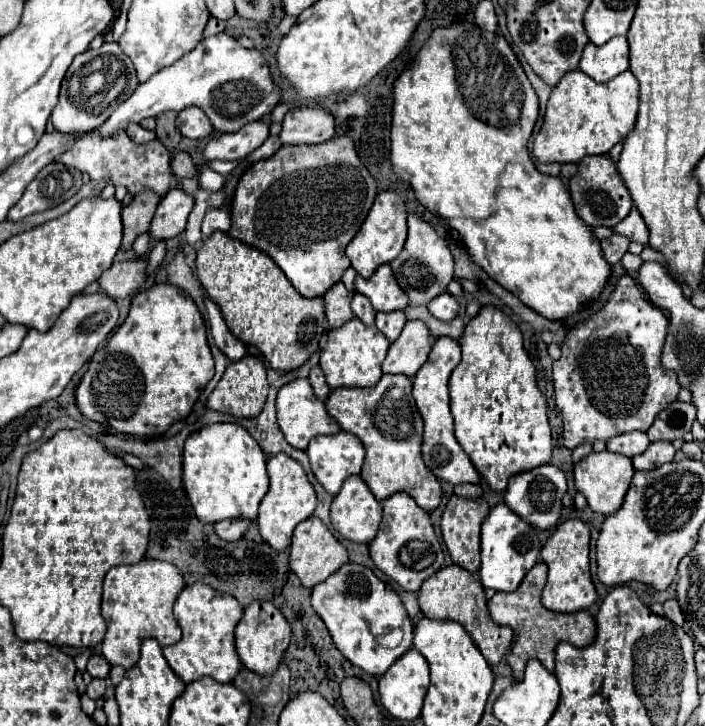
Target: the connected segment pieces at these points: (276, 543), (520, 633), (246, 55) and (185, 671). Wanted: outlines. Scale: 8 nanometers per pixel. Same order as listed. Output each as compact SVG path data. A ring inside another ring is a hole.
M286 453L274 455L268 459L268 477L270 477L270 489L268 489L268 495L260 503L260 513L258 513L256 523L260 527L262 539L270 547L282 551L290 545L294 527L300 521L308 519L312 515L312 511L316 509L316 493L306 477L302 465L298 461L294 461L292 457L288 457Z
M538 561L524 577L520 587L510 593L496 593L488 601L488 609L492 621L498 625L508 625L514 631L514 641L506 653L506 661L512 667L512 675L516 681L522 681L524 667L528 659L538 659L548 671L554 671L554 649L558 643L566 641L574 647L586 647L594 641L596 623L588 611L580 613L554 613L540 603L540 593L546 583L546 563Z
M218 33L218 35L202 39L192 51L188 51L186 55L182 55L170 67L158 71L150 81L140 83L138 89L126 101L122 101L114 109L114 113L108 117L108 121L102 123L102 127L94 129L94 133L98 133L98 135L118 135L130 123L140 123L142 119L158 117L164 111L182 111L182 109L192 107L192 105L200 107L208 115L208 119L212 121L212 125L218 131L232 133L232 131L238 131L242 125L268 115L276 107L278 99L280 99L280 89L272 83L270 73L268 73L268 65L264 61L264 57L256 49L246 49L246 47L238 45L234 37Z
M194 583L186 585L178 595L174 617L182 629L182 639L162 649L172 671L184 683L192 683L204 675L210 675L218 683L230 683L242 667L234 647L234 627L242 617L240 603L232 595L216 591L206 583Z

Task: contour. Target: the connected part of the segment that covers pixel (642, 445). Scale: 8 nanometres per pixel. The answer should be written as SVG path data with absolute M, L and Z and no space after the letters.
M630 431L630 433L622 433L622 435L616 435L614 439L610 439L608 451L620 453L620 455L626 455L626 457L634 457L634 455L644 453L648 443L650 443L650 439L646 437L646 433Z

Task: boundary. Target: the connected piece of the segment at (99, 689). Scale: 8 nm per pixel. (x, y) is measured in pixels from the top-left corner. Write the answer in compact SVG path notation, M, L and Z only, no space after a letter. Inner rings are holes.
M92 679L92 683L88 685L86 693L88 693L90 699L102 699L104 697L104 689L106 689L104 679Z

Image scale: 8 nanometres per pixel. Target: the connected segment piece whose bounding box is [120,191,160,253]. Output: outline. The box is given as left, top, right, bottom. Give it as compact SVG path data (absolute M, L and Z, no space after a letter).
M144 191L136 199L132 199L132 203L122 211L124 239L122 239L122 245L120 245L120 253L128 251L134 245L136 237L142 235L144 231L148 231L158 201L160 201L158 195L154 195L152 191Z

